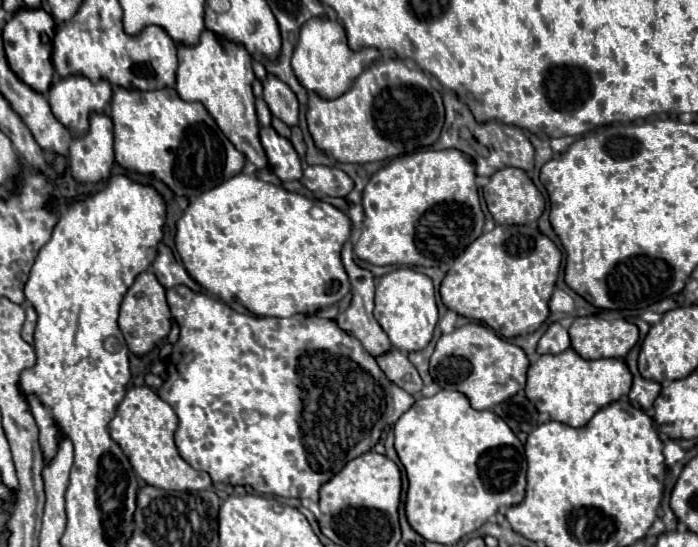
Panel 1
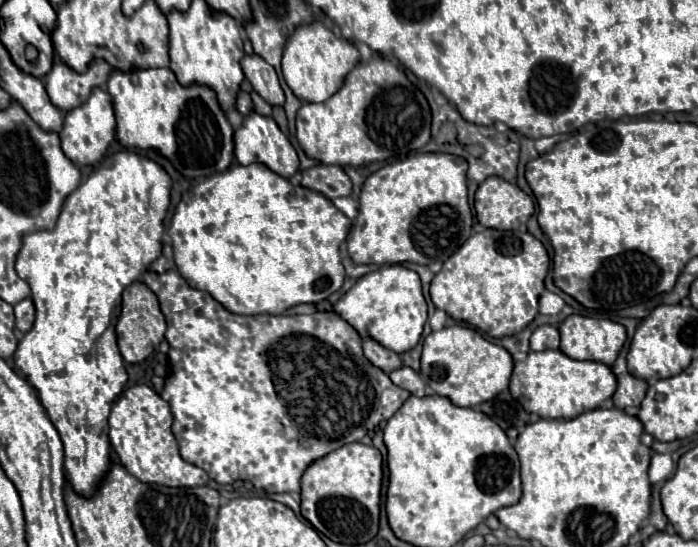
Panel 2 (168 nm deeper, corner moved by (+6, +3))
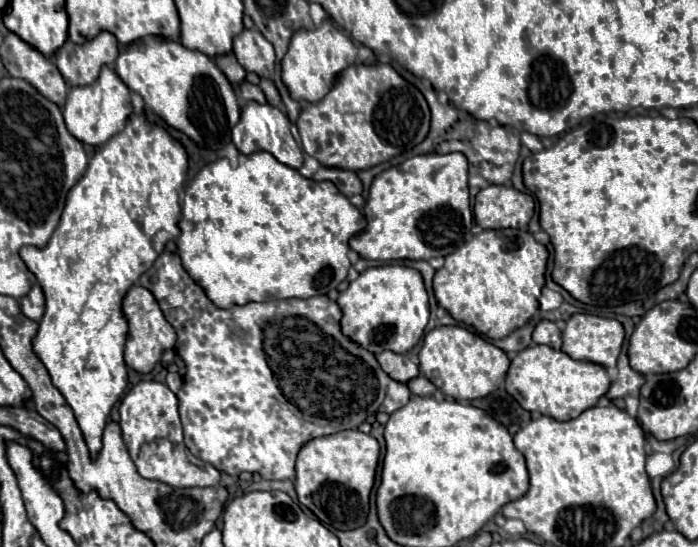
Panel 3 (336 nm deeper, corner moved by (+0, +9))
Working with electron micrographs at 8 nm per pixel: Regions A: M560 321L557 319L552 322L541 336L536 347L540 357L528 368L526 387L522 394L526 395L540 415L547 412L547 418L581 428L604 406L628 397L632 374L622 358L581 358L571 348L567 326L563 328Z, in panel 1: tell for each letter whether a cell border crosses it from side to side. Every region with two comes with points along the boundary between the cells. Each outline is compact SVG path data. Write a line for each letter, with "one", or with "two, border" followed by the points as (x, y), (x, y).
A: two, border (570, 347), (558, 353), (542, 353), (540, 355)

